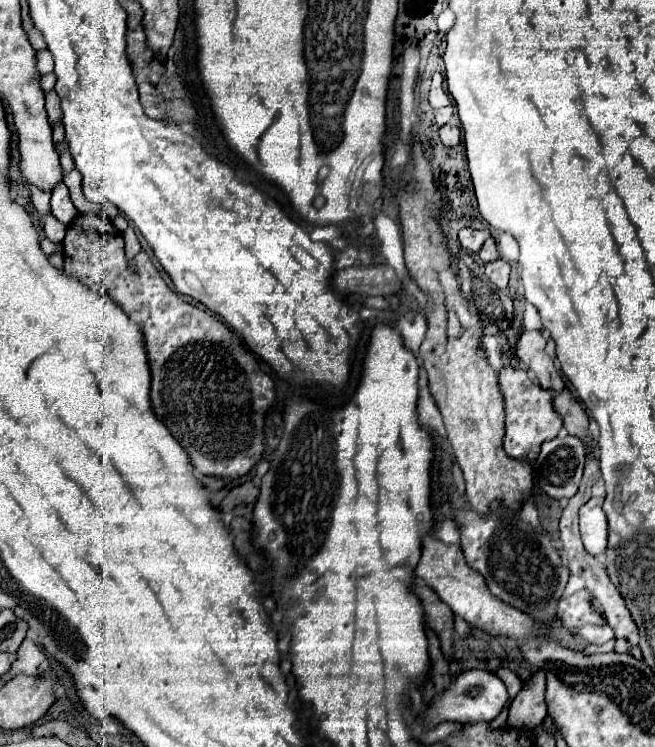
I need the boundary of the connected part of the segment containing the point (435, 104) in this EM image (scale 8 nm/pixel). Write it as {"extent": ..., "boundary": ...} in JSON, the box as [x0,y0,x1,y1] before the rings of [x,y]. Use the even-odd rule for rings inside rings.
{"extent":[429,71,451,109],"boundary":[[[439,71],[433,75],[433,83],[431,83],[431,91],[429,91],[429,103],[433,109],[439,109],[439,107],[445,107],[451,103],[445,89],[443,89],[443,75]]]}

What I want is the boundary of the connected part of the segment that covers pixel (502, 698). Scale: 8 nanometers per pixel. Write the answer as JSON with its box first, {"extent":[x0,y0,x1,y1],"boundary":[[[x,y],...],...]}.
{"extent":[417,669,509,725],"boundary":[[[469,669],[463,671],[451,685],[447,691],[443,691],[441,695],[437,695],[433,699],[433,703],[429,705],[425,715],[419,715],[417,721],[421,725],[427,723],[441,723],[441,721],[459,721],[459,723],[491,723],[495,717],[501,715],[503,709],[509,707],[509,693],[505,683],[491,671],[485,669]]]}

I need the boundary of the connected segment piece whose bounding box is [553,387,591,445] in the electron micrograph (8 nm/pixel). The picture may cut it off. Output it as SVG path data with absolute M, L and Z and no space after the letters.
M563 387L561 391L555 393L553 403L555 403L557 413L563 417L563 425L567 429L567 433L579 437L587 445L587 441L591 439L589 417L585 413L585 409L581 407L581 403L573 397L573 393L567 387Z

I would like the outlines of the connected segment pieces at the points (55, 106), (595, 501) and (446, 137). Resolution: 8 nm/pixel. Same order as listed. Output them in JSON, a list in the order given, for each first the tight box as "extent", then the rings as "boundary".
[{"extent":[45,91,61,121],"boundary":[[[55,91],[45,93],[45,105],[47,105],[47,113],[49,113],[49,121],[59,121],[61,119],[61,107],[59,107],[59,99],[55,95]]]},{"extent":[579,497,609,557],"boundary":[[[591,497],[579,511],[581,541],[583,541],[585,549],[595,557],[607,551],[607,537],[609,537],[607,517],[605,517],[601,505],[603,505],[603,497]]]},{"extent":[439,125,461,147],"boundary":[[[443,125],[443,127],[439,129],[439,135],[441,135],[441,141],[443,141],[445,147],[455,147],[455,145],[459,145],[459,139],[461,139],[459,127],[455,127],[455,125]]]}]

